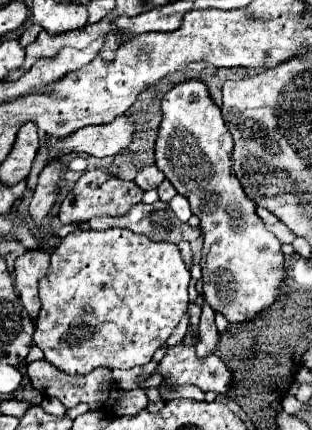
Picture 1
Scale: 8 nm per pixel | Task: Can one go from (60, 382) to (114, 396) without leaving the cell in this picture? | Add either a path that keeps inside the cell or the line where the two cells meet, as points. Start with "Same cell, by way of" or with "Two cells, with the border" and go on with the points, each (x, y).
Same cell, by way of (90, 398)

